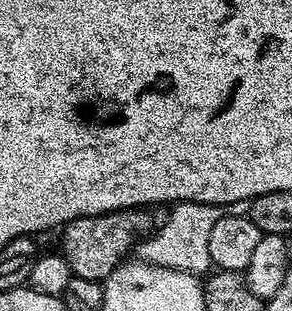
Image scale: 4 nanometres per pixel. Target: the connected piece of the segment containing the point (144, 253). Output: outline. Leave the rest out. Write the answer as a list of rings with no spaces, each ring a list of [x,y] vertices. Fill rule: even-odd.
[[[236,201],[220,204],[178,202],[164,223],[157,229],[152,243],[143,240],[138,247],[139,258],[146,263],[156,264],[157,267],[175,268],[190,274],[204,275],[211,268],[211,254],[209,252],[209,234],[213,226],[226,216],[242,216],[250,212],[250,202]],[[208,269],[208,270],[207,270]],[[205,272],[205,273],[204,273]]]

